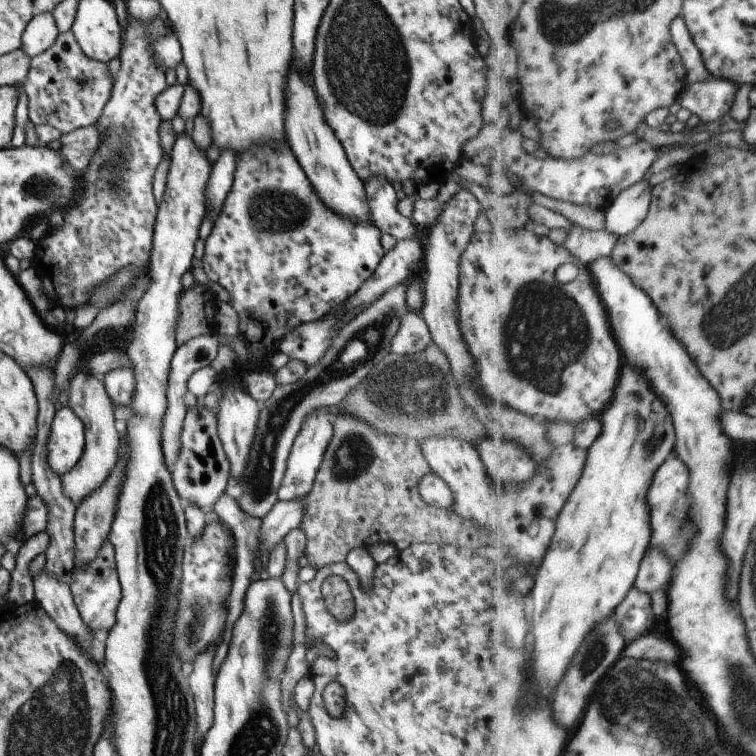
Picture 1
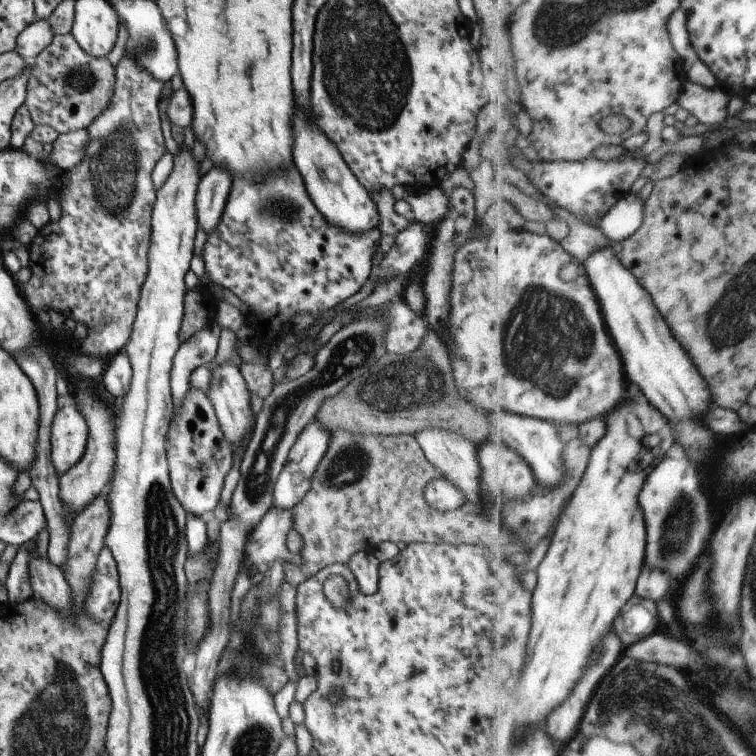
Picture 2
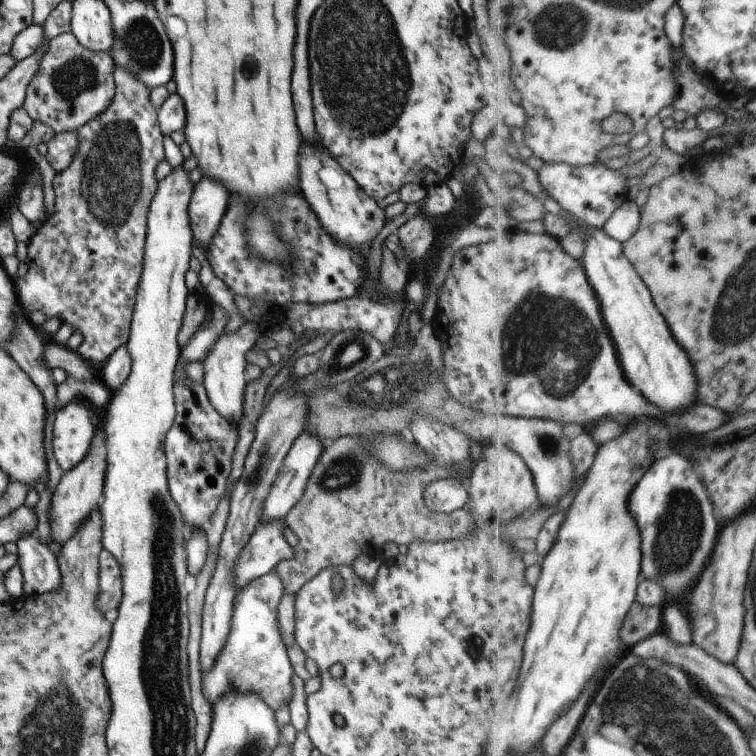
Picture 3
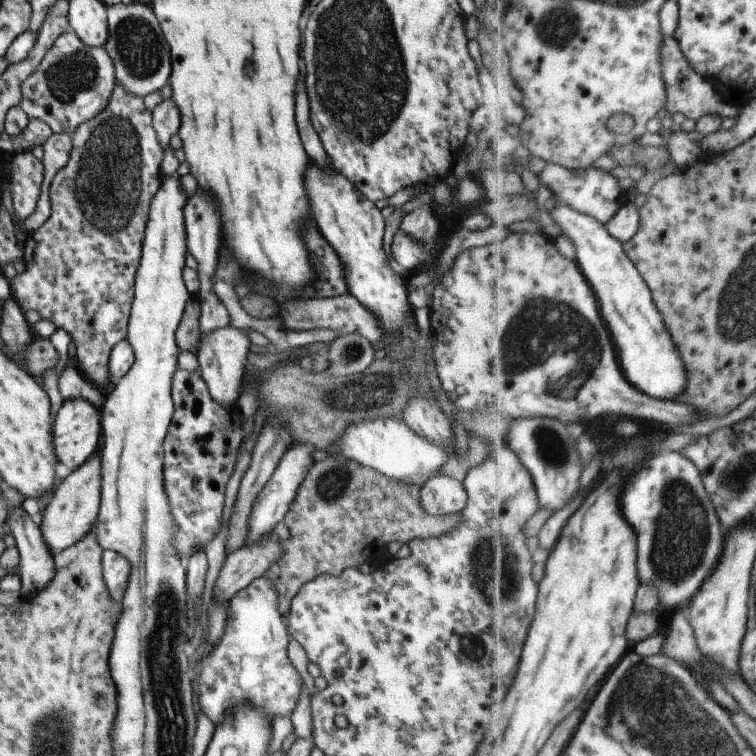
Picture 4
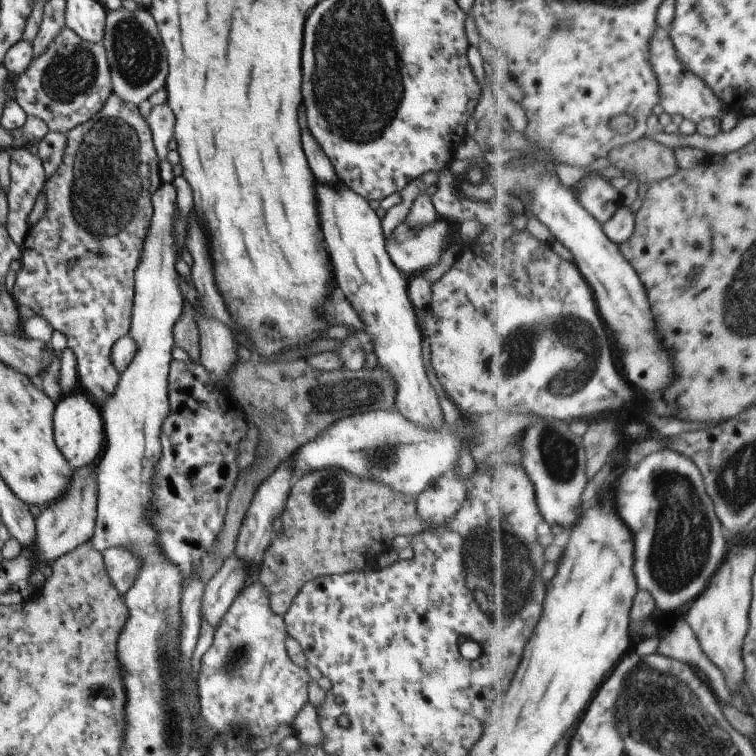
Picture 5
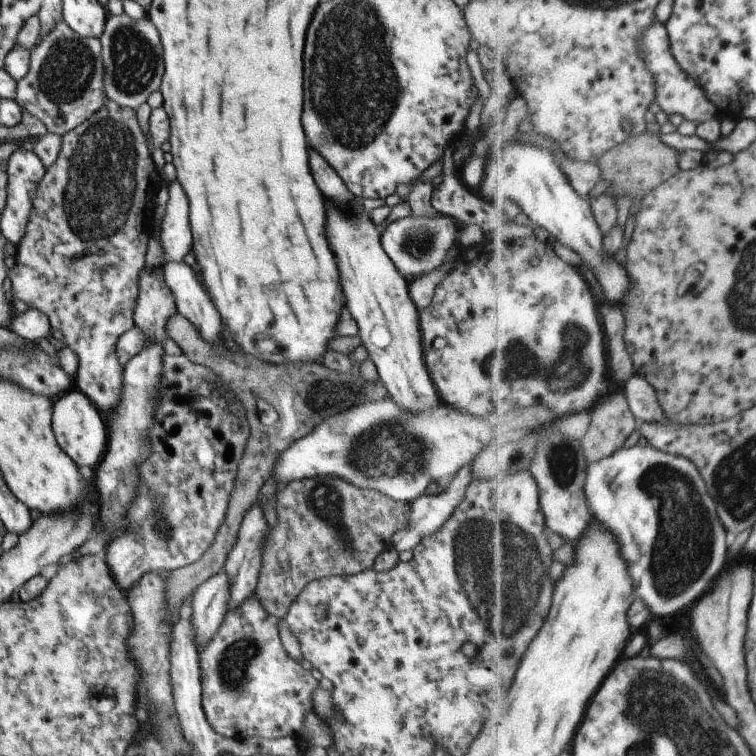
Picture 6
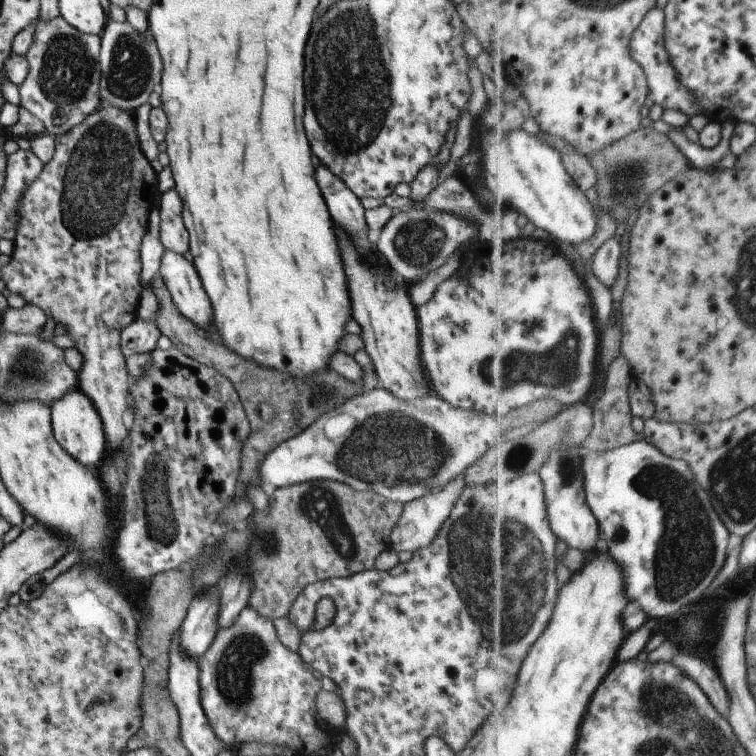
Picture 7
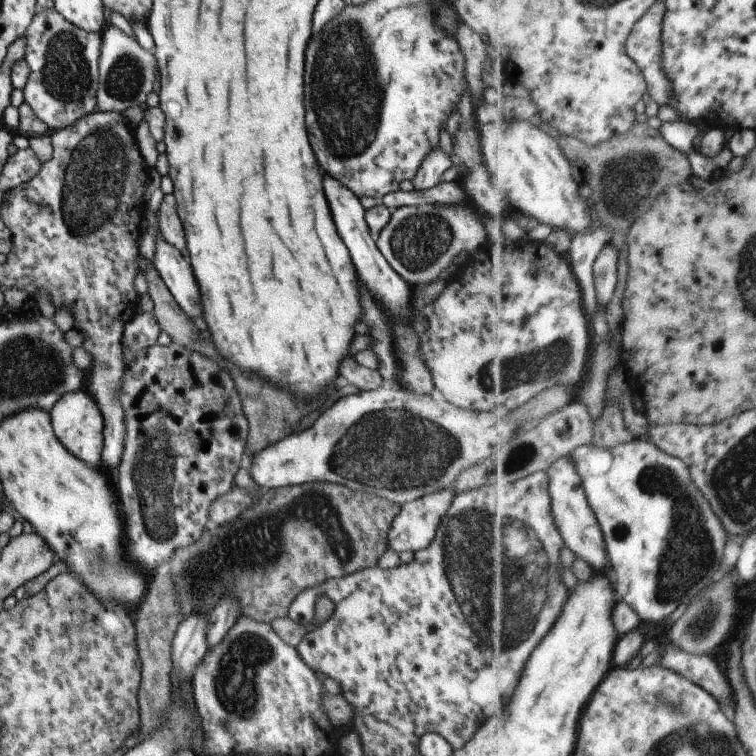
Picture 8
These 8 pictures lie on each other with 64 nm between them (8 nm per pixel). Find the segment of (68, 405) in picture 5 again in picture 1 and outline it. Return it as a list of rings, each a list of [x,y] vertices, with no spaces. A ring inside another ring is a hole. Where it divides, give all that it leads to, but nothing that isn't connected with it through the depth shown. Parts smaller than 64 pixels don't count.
[[[68,405],[55,411],[45,444],[45,462],[55,476],[63,476],[75,466],[85,442],[81,420]]]

